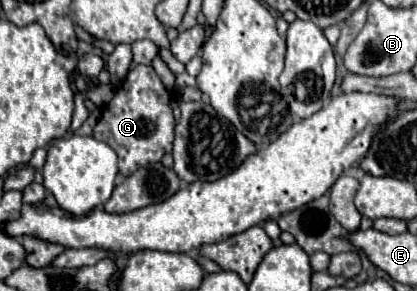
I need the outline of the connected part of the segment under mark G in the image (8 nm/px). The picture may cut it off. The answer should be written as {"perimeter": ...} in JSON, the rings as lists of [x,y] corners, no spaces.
{"perimeter":[[[137,65],[125,77],[115,97],[103,109],[101,119],[93,129],[93,137],[111,145],[119,157],[119,173],[129,175],[147,163],[159,163],[173,147],[173,93],[161,83],[151,65]]]}

